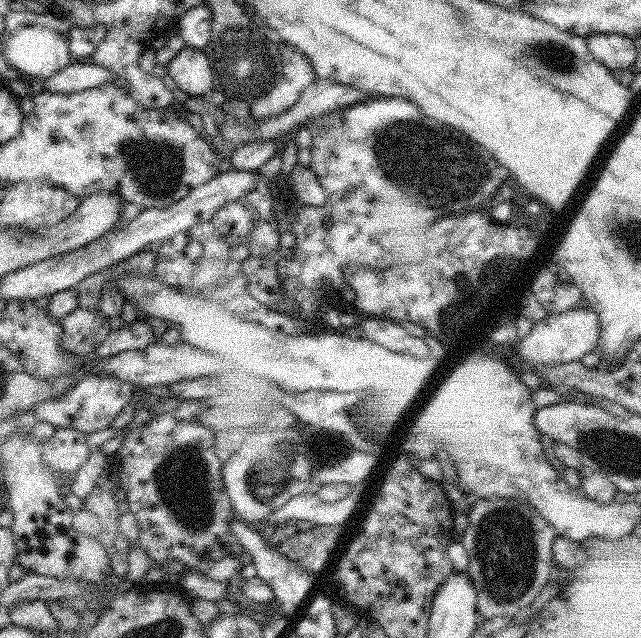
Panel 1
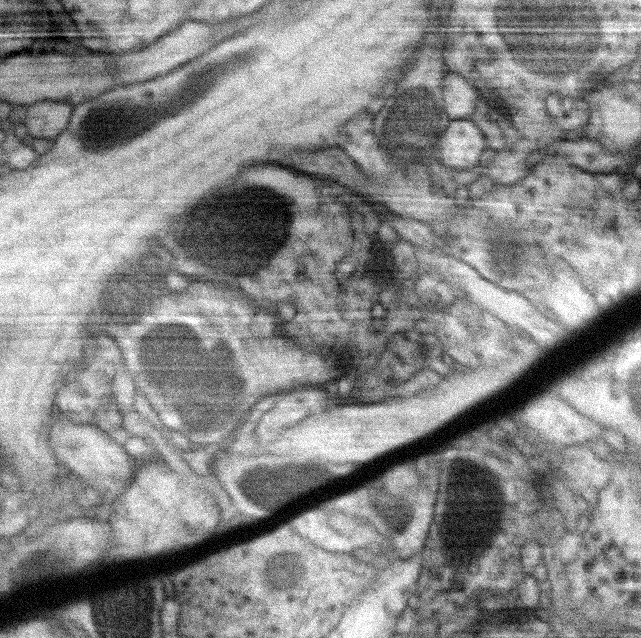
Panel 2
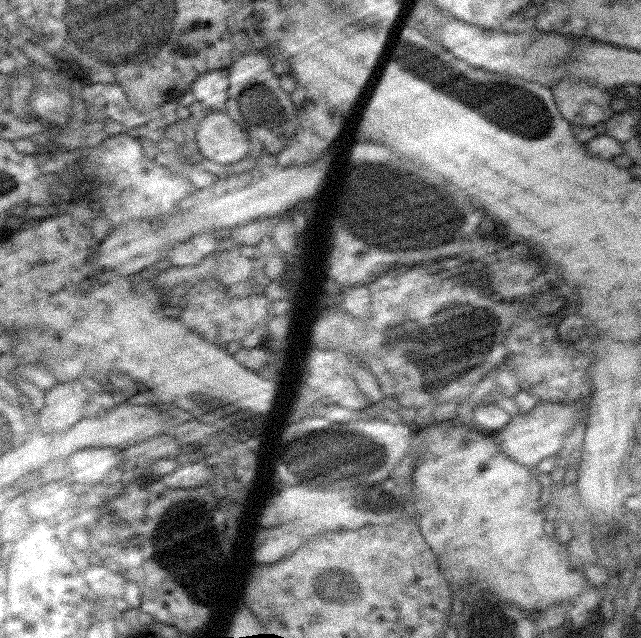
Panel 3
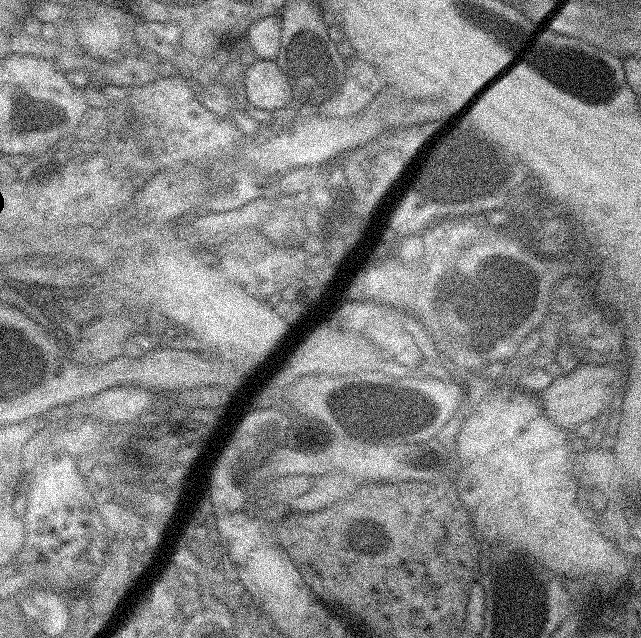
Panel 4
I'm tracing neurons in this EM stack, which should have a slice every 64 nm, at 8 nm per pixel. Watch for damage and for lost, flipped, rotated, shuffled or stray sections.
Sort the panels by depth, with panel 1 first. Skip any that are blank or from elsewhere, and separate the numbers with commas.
1, 2, 4, 3

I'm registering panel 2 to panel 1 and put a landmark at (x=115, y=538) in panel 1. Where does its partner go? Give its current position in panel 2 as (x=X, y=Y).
(x=546, y=564)

